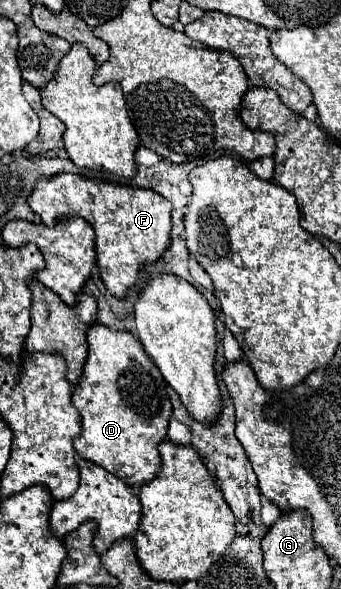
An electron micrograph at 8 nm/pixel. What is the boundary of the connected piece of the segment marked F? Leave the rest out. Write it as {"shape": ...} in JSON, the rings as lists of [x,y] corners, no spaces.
{"shape":[[[61,173],[39,181],[37,189],[29,197],[29,205],[47,227],[55,227],[65,215],[77,215],[95,229],[101,279],[107,291],[117,299],[123,299],[129,293],[129,287],[135,287],[141,279],[141,269],[157,263],[171,245],[171,203],[151,189]]]}

